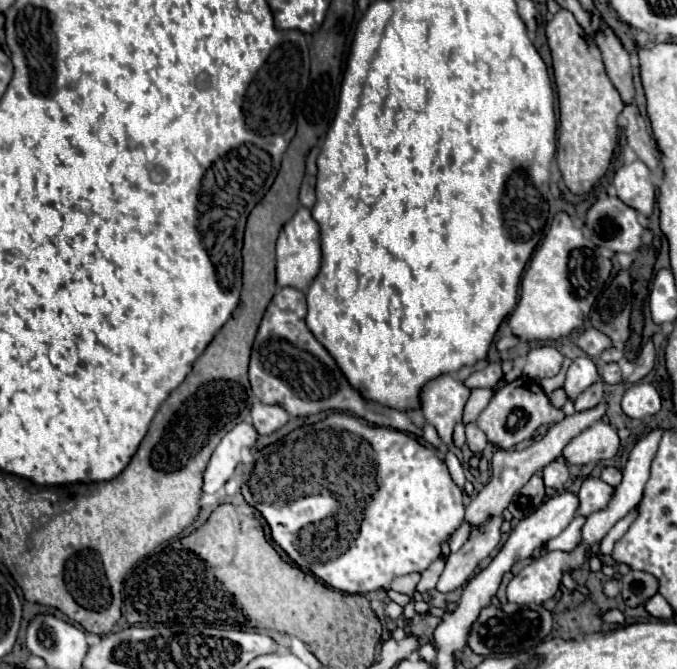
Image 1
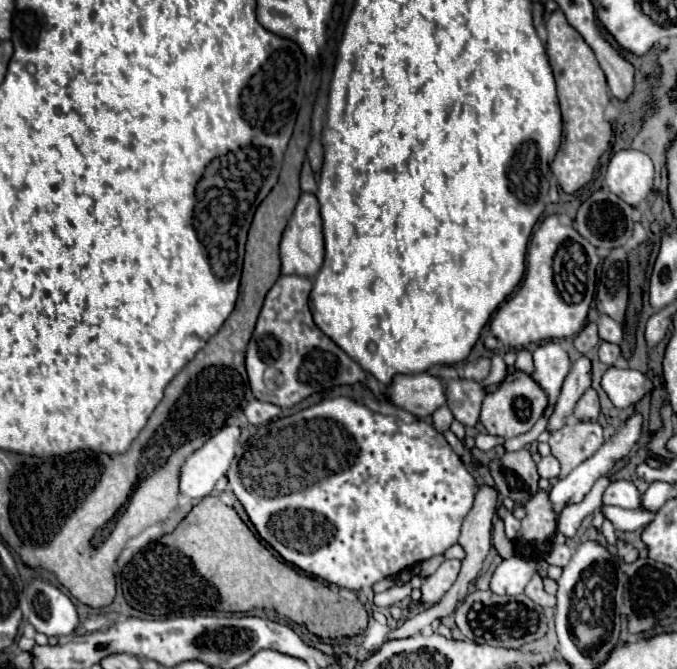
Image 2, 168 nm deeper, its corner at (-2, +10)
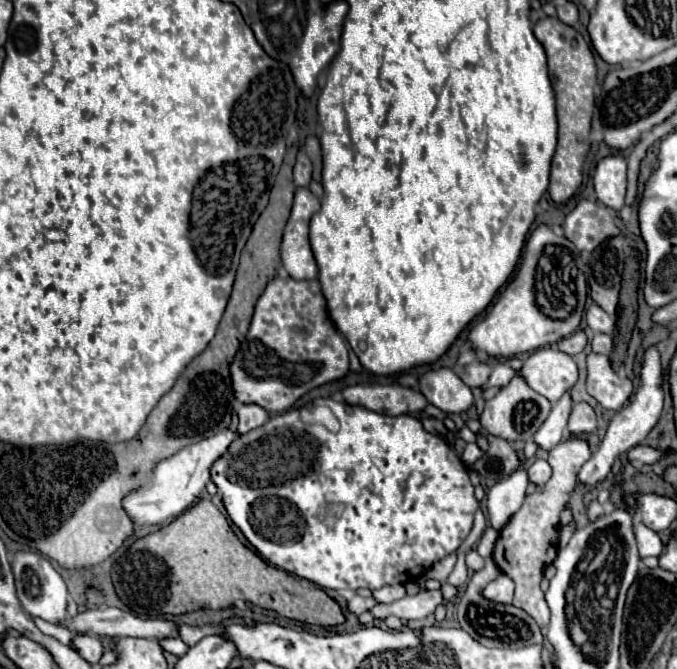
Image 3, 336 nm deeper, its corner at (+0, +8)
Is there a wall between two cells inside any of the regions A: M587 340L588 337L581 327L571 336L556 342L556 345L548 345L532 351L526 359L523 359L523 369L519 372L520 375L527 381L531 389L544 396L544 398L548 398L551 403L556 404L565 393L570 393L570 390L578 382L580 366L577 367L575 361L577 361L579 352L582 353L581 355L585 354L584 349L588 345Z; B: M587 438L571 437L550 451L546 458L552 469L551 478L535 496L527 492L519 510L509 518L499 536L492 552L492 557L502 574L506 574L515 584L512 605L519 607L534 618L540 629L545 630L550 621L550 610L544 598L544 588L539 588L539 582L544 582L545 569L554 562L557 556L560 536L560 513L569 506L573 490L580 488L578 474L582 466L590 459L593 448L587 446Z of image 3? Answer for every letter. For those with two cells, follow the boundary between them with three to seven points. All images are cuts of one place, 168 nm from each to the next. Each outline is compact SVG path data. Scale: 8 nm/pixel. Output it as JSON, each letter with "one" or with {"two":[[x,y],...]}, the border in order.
{"A":{"two":[[555,346],[565,352],[575,358]]},"B":"one"}

